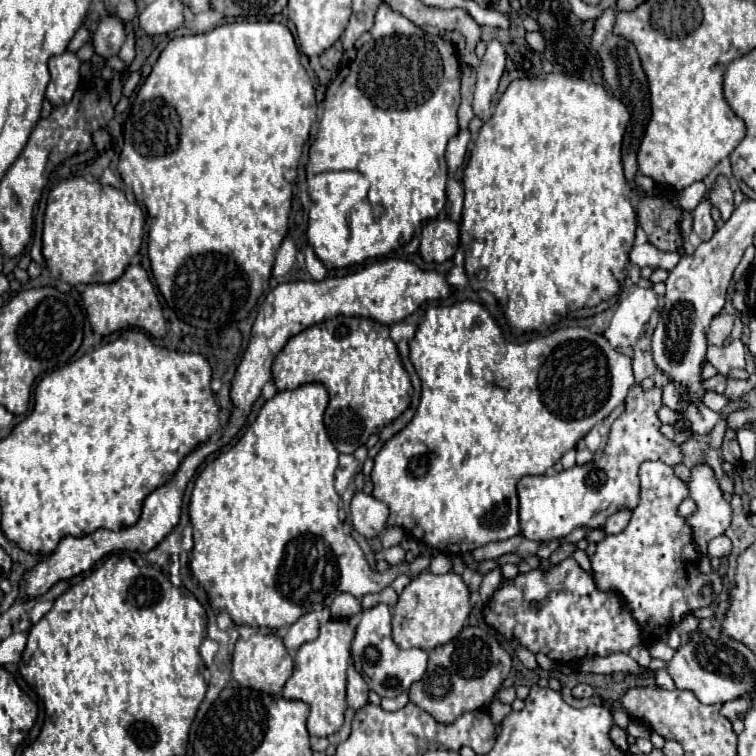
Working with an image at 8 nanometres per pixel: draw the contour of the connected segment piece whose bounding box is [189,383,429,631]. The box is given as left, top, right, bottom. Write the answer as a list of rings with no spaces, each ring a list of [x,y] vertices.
[[[307,383],[301,385],[299,389],[293,391],[279,391],[273,399],[269,399],[263,409],[259,411],[257,419],[247,427],[245,435],[227,451],[223,451],[219,457],[215,457],[197,477],[193,493],[191,493],[191,501],[189,501],[189,519],[193,525],[193,551],[191,551],[191,561],[189,561],[189,569],[191,575],[199,581],[199,585],[207,591],[213,609],[219,613],[227,613],[235,625],[249,625],[253,629],[269,629],[275,631],[279,627],[289,627],[293,625],[301,615],[311,613],[311,611],[321,611],[323,607],[329,607],[333,603],[333,599],[337,597],[337,593],[351,593],[353,597],[361,599],[367,593],[379,593],[383,587],[387,587],[397,573],[405,573],[405,575],[415,575],[421,571],[427,571],[429,567],[429,559],[427,557],[417,557],[413,563],[401,563],[401,565],[393,565],[387,573],[377,573],[373,569],[369,569],[365,555],[359,545],[351,537],[343,531],[343,525],[339,521],[339,501],[340,497],[333,487],[335,481],[335,469],[337,469],[337,449],[331,443],[331,439],[327,437],[325,425],[323,422],[325,407],[327,407],[329,395],[327,389],[319,383]]]

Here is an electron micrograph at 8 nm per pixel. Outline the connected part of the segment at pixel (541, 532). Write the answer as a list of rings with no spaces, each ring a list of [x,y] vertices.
[[[635,383],[625,399],[625,411],[611,425],[609,441],[599,461],[575,465],[557,475],[523,477],[519,481],[520,529],[527,539],[545,543],[565,537],[579,527],[601,528],[610,515],[611,509],[607,510],[607,507],[613,503],[613,499],[616,499],[615,512],[622,508],[633,510],[637,507],[640,499],[637,475],[643,461],[659,459],[671,467],[683,463],[681,447],[661,433],[661,421],[657,417],[657,411],[663,405],[661,397],[663,389],[653,387],[645,391],[639,383]]]

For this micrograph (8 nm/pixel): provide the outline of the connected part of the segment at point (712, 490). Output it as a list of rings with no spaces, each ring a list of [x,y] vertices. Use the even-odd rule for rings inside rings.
[[[697,465],[691,471],[689,495],[697,503],[697,513],[687,519],[693,527],[693,541],[699,553],[707,553],[707,543],[717,535],[723,535],[731,525],[731,507],[723,499],[713,469],[707,465]]]

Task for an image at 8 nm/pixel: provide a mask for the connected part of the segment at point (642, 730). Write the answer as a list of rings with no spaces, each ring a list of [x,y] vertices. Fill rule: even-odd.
[[[631,719],[628,727],[627,727],[627,733],[634,738],[644,738],[646,735],[650,735],[650,730],[647,729],[647,727],[641,723],[640,721],[636,719]]]

